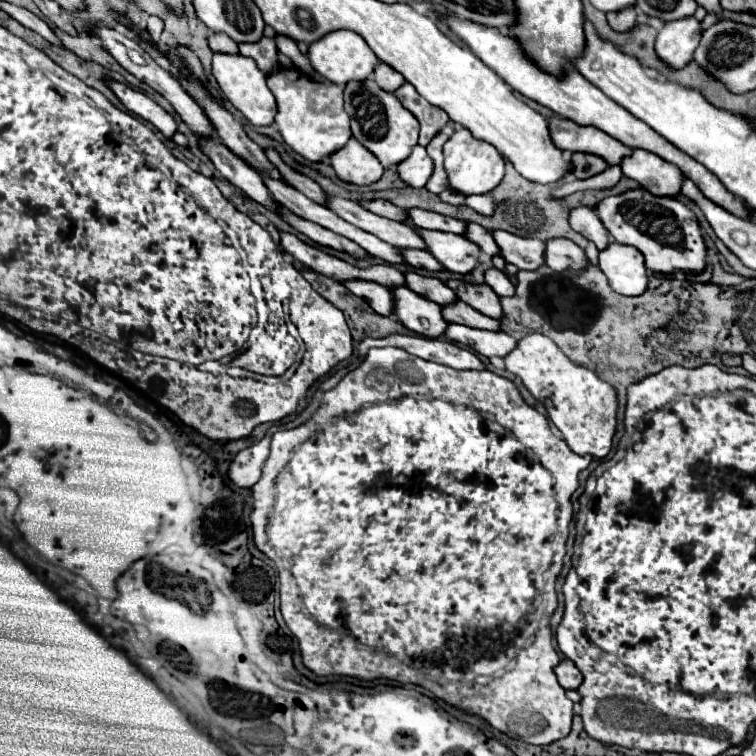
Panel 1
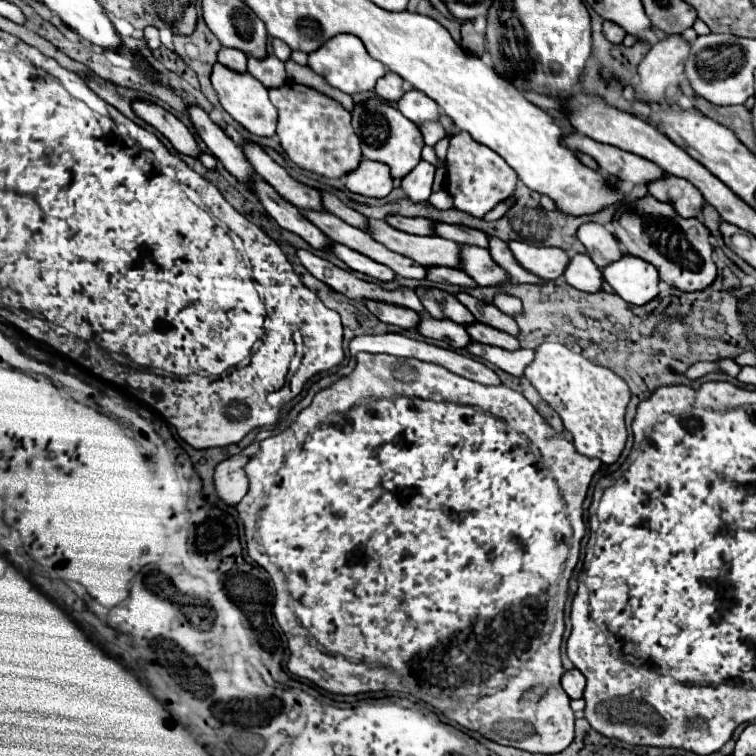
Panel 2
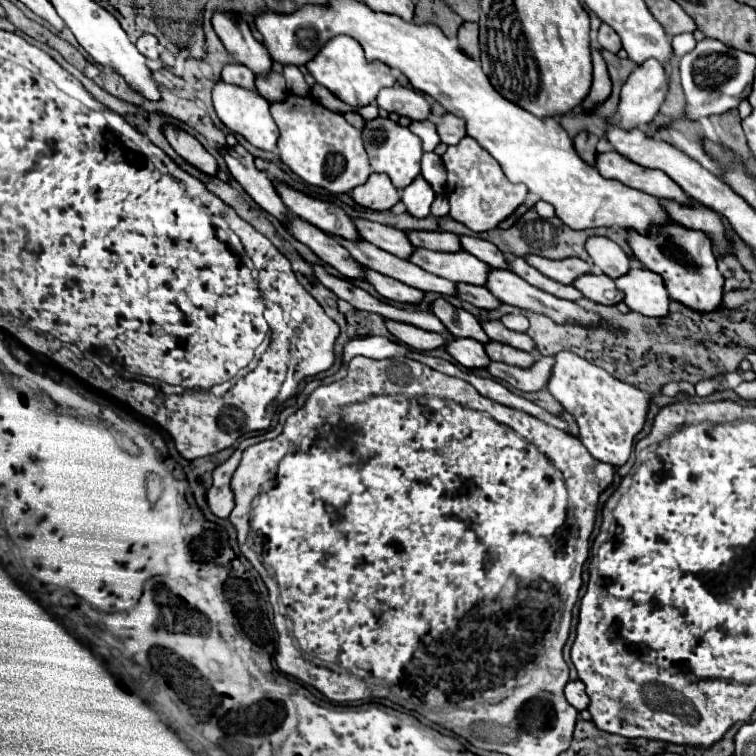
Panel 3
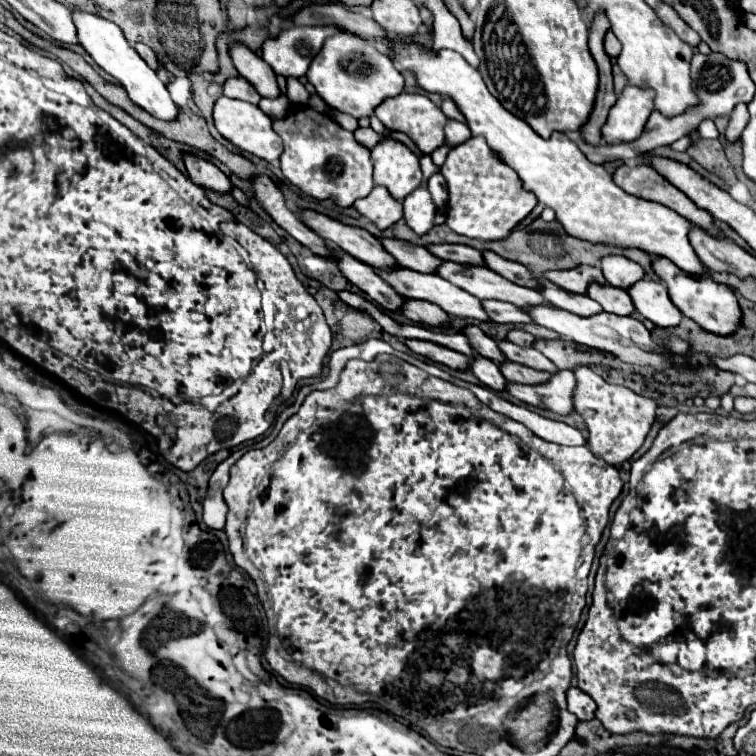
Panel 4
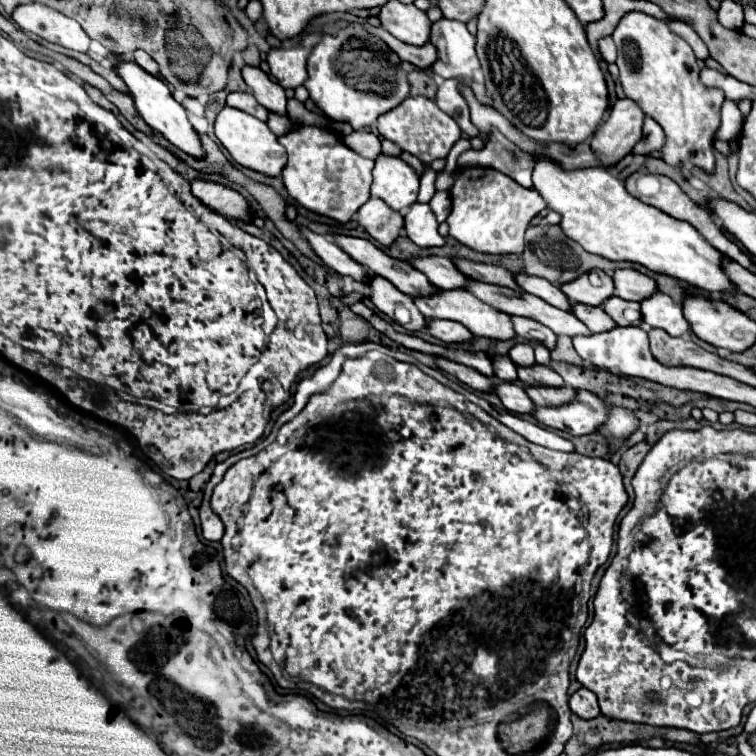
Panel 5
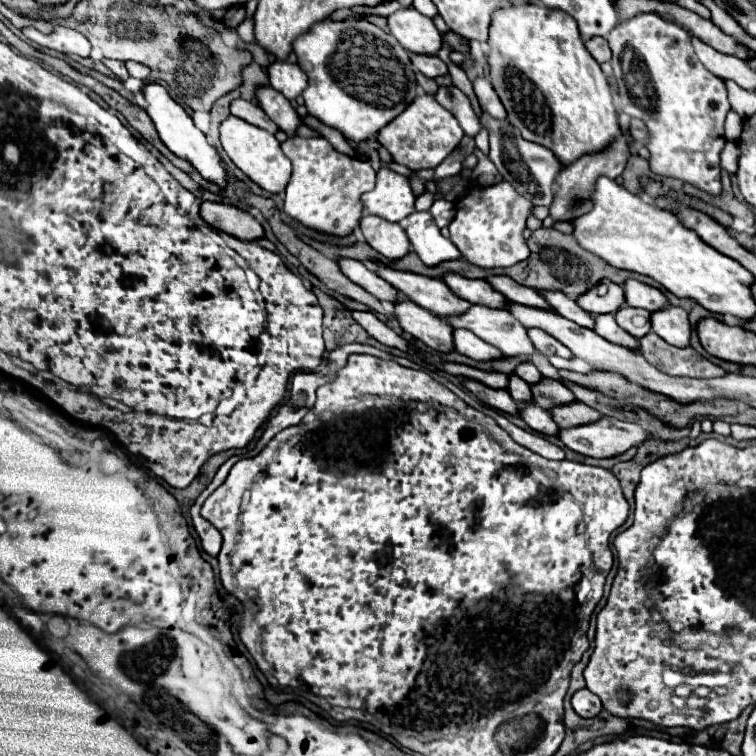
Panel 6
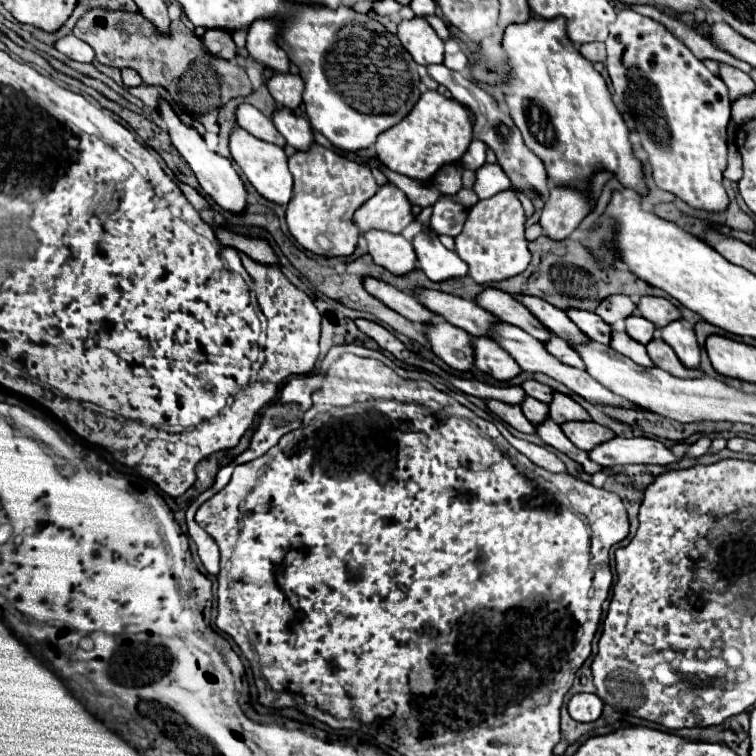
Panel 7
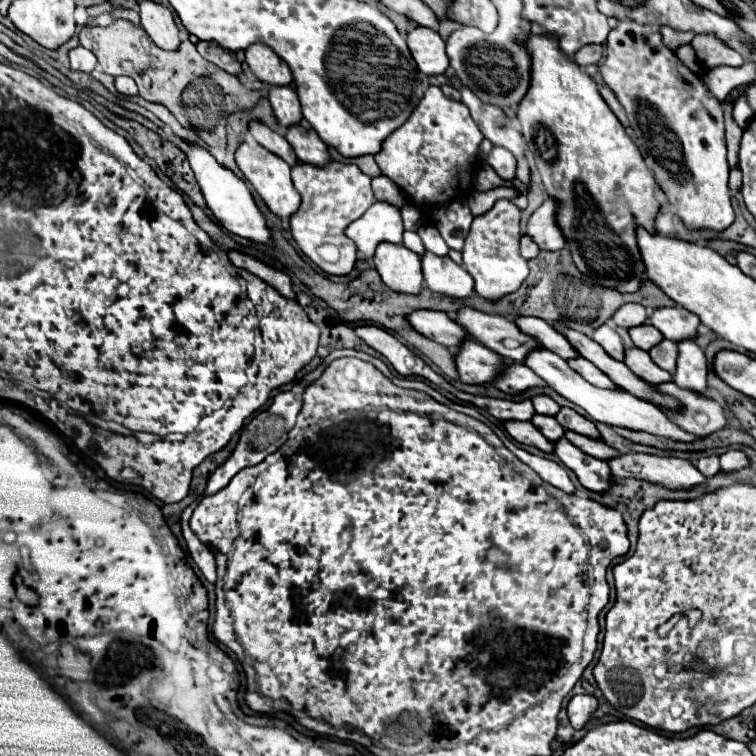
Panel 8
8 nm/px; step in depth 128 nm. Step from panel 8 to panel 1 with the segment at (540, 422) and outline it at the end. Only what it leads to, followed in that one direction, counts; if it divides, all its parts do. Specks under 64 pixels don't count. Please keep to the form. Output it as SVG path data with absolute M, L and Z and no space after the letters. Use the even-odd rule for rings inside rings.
M414 270L406 272L406 284L408 284L408 288L412 288L412 292L418 292L420 296L428 296L428 300L436 302L438 306L448 306L458 300L458 296L438 278L420 276Z

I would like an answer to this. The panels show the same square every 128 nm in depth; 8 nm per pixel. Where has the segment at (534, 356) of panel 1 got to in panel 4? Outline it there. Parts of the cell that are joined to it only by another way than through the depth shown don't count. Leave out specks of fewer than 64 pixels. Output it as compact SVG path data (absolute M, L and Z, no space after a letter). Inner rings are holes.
M578 366L576 368L576 394L574 394L574 404L576 412L586 420L588 424L588 448L606 460L608 464L620 466L622 462L630 460L632 454L642 446L654 418L656 418L656 404L650 398L638 396L632 390L624 386L614 386L608 384L602 376L598 376L592 368L588 366Z

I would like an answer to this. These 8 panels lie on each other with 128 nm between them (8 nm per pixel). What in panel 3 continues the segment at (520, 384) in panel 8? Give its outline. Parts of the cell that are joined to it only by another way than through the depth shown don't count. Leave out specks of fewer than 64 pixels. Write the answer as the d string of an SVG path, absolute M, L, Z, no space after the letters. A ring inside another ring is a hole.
M364 268L364 270L368 272L370 284L378 290L380 296L384 296L392 302L400 302L400 304L420 304L424 300L424 292L414 290L414 288L410 288L398 280L392 280L388 276L380 276L374 270L368 270L368 268Z

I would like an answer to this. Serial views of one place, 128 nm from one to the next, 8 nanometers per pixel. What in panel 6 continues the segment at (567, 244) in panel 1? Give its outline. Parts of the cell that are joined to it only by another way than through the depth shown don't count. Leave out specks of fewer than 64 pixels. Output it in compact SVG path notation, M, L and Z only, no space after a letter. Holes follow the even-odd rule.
M622 306L616 312L616 322L620 328L624 328L628 334L632 334L634 338L642 338L650 332L650 320L648 320L648 312L638 310L638 308L630 308L630 306Z

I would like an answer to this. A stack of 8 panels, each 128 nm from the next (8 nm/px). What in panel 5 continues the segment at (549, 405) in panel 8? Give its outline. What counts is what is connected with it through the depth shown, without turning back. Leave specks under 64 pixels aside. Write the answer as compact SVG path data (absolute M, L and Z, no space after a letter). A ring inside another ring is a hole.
M518 342L512 350L510 350L510 360L516 364L516 366L532 366L536 364L534 362L534 350L528 342Z

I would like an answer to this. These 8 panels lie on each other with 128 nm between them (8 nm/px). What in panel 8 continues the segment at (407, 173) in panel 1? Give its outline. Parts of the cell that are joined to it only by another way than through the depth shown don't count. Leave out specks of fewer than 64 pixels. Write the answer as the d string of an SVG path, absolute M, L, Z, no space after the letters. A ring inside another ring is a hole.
M432 252L422 256L422 270L426 286L440 296L466 300L474 294L474 280L472 276L458 264L454 264L448 256L440 258Z

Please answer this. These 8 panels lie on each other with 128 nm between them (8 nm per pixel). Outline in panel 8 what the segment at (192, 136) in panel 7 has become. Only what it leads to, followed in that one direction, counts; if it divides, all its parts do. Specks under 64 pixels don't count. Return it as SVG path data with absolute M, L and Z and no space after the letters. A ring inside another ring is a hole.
M190 146L190 154L188 154L188 162L194 170L194 176L200 184L200 190L206 198L206 206L210 208L210 212L214 214L214 218L232 234L236 236L242 236L242 238L248 238L256 244L266 244L266 246L272 246L272 234L270 234L270 228L262 216L262 212L256 208L256 202L250 194L250 190L246 188L246 184L234 176L228 168L220 166L214 156L200 148L200 146Z

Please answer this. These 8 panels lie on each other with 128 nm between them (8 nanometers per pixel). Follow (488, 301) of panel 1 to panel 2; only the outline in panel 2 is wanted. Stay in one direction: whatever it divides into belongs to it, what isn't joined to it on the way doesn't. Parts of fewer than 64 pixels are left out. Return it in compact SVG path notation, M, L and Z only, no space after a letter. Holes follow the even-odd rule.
M460 292L456 298L472 312L472 316L474 316L480 324L486 324L486 326L492 326L492 328L496 328L496 330L502 330L502 332L508 332L508 334L512 334L512 336L518 336L520 330L516 328L514 318L506 316L504 312L500 312L494 304L482 304L482 302L478 302L476 298L472 298L472 296L466 294L466 292Z

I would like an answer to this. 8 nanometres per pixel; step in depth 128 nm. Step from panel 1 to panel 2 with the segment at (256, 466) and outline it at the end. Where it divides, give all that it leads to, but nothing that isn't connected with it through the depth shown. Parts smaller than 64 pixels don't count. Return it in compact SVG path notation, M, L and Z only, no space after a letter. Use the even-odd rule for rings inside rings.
M254 442L248 448L244 448L240 454L230 456L216 466L214 486L216 486L218 498L226 506L236 506L242 500L242 496L248 492L248 478L244 474L244 466L248 458L256 454L256 450L258 450L258 444Z

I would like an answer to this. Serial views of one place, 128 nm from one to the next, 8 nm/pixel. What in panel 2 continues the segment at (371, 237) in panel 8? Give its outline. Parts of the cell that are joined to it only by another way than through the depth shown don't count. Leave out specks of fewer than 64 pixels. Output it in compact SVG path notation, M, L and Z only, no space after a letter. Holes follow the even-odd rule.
M370 98L362 106L356 104L352 112L352 126L360 138L364 158L388 164L392 170L392 178L404 178L422 160L420 152L424 148L424 140L418 126L390 104L376 102L374 98Z

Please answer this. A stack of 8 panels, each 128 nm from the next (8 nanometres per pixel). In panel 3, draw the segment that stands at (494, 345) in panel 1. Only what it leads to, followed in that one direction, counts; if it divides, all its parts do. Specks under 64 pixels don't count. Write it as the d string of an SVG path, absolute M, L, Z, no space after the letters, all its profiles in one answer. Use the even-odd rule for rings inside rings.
M540 356L536 360L536 364L526 370L514 368L508 364L490 362L486 372L488 372L488 376L504 380L506 384L510 384L516 390L540 392L540 390L546 390L546 386L548 386L548 376L552 374L552 364L554 364L554 358L544 358L544 356Z

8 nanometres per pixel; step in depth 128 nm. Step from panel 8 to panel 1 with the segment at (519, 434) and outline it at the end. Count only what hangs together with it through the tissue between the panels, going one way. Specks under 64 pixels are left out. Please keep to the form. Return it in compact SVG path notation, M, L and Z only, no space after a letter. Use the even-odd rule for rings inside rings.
M350 280L344 284L352 294L356 294L358 298L364 298L376 314L392 316L392 294L388 292L388 288L376 282L364 282L364 280Z

